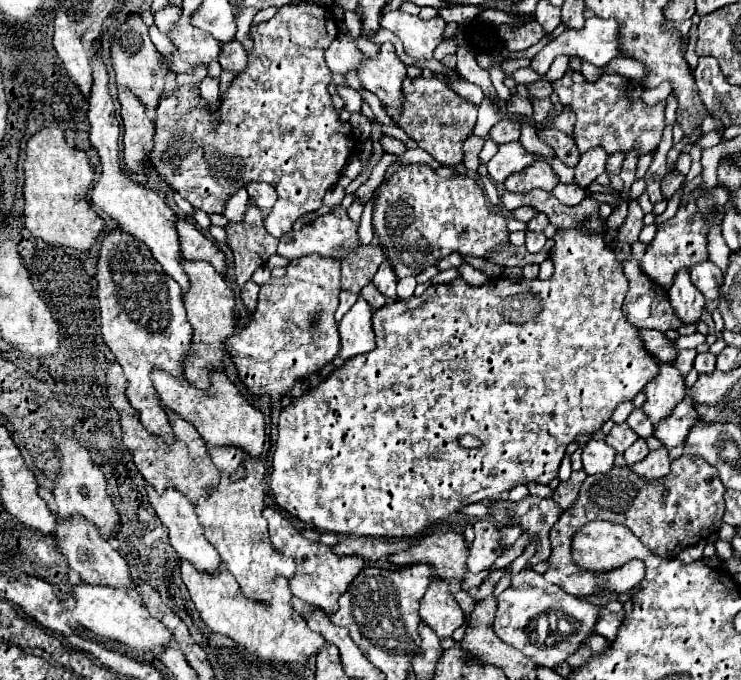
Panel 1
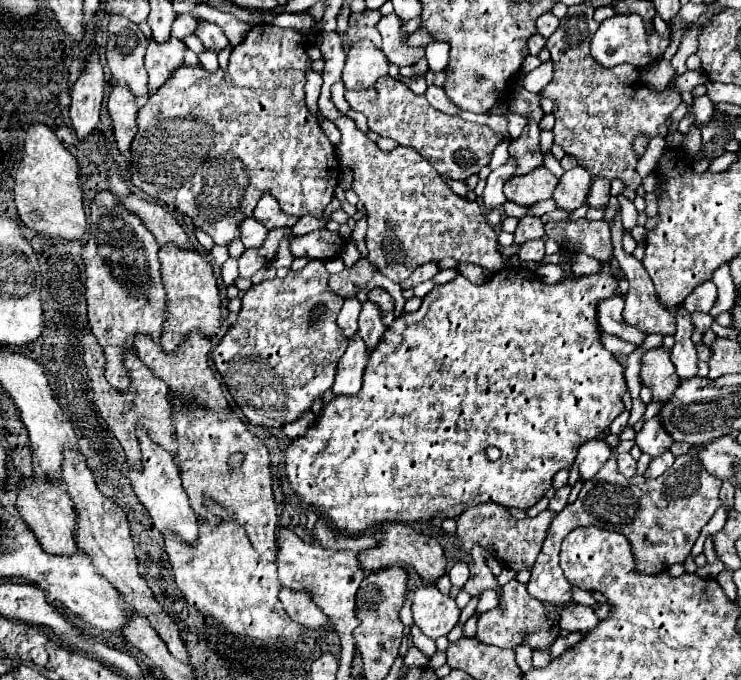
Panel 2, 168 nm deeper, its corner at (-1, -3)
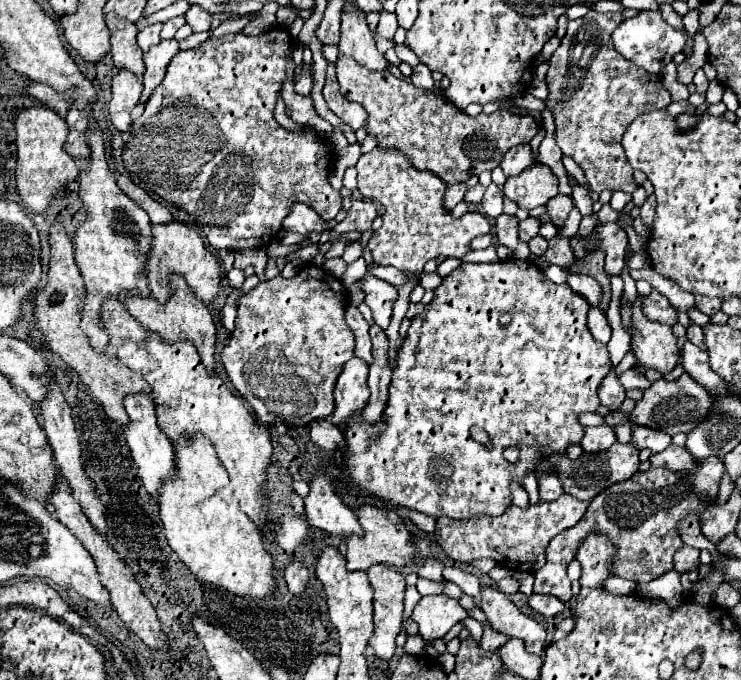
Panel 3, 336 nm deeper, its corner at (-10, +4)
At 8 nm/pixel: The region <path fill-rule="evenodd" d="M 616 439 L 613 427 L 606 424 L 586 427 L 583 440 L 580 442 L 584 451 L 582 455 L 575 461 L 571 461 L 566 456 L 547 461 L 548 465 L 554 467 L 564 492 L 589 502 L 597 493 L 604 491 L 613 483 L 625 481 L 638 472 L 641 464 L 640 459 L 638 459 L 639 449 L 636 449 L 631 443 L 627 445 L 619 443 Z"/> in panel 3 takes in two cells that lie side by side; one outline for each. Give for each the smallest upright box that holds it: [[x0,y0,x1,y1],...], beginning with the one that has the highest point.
[[580,425,617,453],[547,442,641,502]]

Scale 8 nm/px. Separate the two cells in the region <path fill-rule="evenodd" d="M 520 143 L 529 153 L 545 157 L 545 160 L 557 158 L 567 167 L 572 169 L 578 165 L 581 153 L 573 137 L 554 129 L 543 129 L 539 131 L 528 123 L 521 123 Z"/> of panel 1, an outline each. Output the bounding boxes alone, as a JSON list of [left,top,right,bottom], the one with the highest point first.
[[518,123,557,160],[537,128,581,169]]

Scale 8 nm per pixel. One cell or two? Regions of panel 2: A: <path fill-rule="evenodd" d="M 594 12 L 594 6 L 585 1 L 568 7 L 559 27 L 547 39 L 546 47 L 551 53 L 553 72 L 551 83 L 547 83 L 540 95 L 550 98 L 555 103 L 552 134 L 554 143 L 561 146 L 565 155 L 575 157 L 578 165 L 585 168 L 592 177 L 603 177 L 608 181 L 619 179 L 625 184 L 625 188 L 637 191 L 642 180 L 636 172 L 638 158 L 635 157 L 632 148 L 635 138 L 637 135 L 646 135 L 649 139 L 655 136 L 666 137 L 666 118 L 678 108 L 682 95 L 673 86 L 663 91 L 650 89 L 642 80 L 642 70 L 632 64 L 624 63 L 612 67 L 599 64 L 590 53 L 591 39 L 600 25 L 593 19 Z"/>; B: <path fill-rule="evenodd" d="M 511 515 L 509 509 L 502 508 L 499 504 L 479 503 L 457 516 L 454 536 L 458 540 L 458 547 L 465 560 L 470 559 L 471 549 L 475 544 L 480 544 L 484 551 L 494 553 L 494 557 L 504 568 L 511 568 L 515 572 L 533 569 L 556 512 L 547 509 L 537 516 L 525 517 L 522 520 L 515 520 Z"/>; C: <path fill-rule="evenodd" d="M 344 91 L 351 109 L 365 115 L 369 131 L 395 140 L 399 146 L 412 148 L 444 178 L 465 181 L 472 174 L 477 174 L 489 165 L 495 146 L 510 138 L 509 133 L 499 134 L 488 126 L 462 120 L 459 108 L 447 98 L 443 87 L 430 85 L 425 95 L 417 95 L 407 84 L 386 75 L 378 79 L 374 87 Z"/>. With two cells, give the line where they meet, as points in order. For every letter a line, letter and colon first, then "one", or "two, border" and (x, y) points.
A: one
B: one
C: two, border (424, 95), (440, 111), (458, 115)

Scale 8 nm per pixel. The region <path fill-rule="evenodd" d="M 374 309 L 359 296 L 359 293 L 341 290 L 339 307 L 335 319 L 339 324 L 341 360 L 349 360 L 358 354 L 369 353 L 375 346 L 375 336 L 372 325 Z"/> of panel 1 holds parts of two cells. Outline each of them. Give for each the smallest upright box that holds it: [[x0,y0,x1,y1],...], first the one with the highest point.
[[335,290,359,322],[338,296,375,361]]

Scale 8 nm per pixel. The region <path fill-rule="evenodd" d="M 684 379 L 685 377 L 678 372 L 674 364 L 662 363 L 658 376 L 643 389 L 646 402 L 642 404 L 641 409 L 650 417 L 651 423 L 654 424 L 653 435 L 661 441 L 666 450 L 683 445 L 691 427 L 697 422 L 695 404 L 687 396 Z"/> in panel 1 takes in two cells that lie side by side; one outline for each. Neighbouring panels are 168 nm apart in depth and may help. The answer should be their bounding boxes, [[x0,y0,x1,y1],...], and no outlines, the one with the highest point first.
[[641,363,688,426],[653,398,697,450]]

